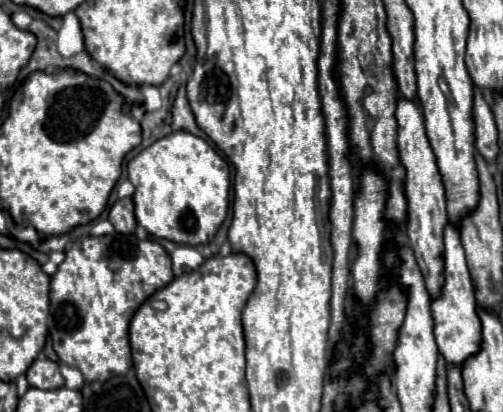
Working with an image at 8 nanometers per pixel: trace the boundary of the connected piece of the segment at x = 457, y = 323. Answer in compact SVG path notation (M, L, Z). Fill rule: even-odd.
M454 226L444 228L444 284L440 288L440 294L430 298L430 312L434 320L434 336L438 342L440 352L444 354L446 362L450 364L462 364L462 358L466 354L474 354L478 350L478 338L480 338L480 318L476 314L476 300L472 290L472 278L466 266L466 256L460 244L460 236L454 230Z

